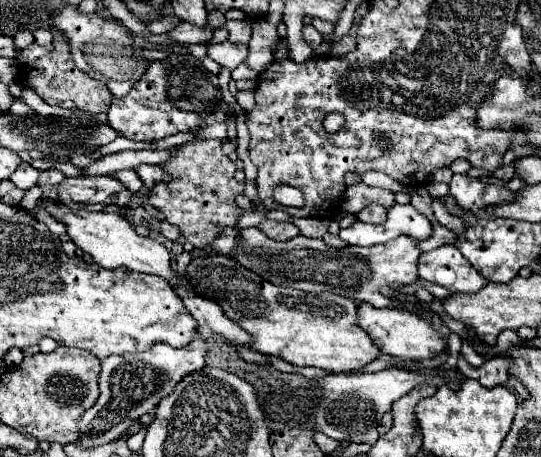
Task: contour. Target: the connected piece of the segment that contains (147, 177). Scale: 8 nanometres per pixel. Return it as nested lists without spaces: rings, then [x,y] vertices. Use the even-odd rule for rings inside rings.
[[[139,165],[135,169],[135,173],[141,177],[141,181],[143,181],[143,185],[147,189],[157,185],[159,181],[171,181],[171,175],[163,167],[159,167],[159,165]]]

